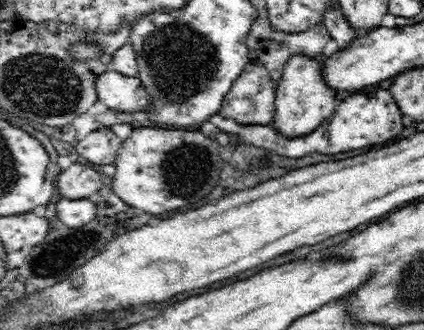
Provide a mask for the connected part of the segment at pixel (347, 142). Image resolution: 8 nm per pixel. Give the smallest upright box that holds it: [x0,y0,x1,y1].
[239,86,403,158]

